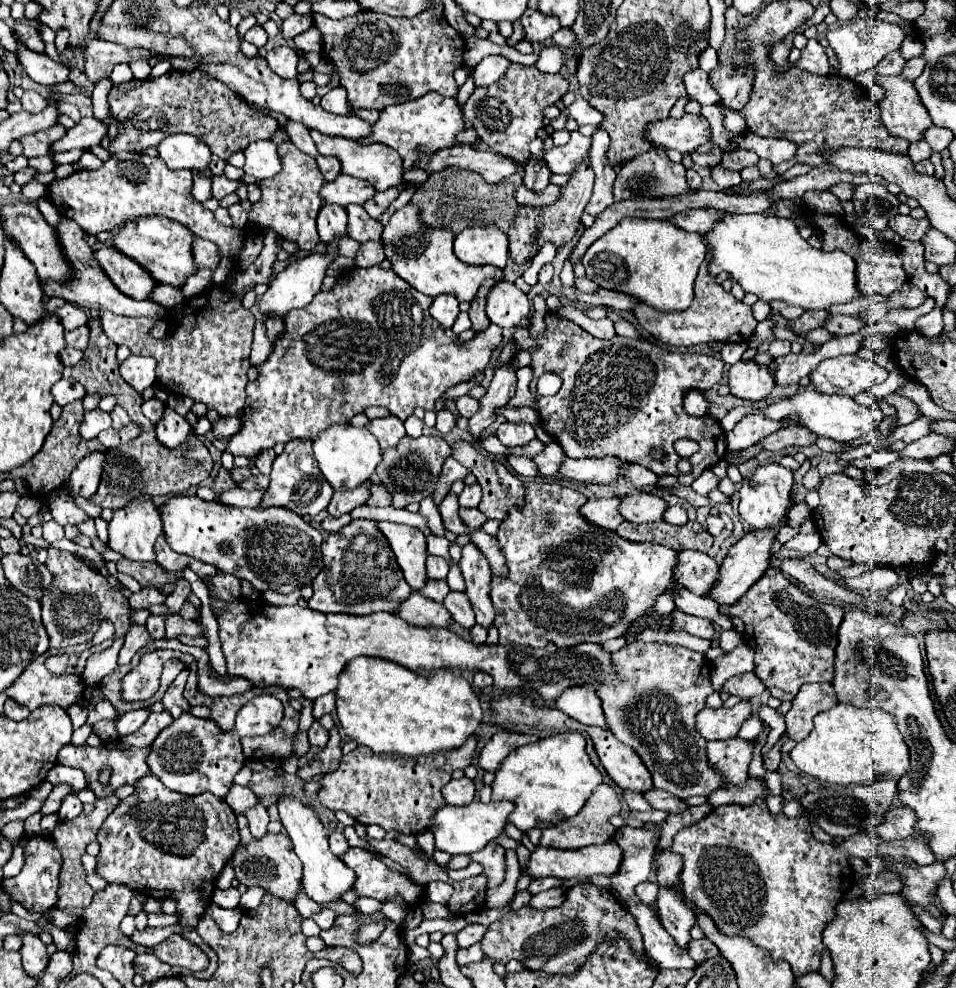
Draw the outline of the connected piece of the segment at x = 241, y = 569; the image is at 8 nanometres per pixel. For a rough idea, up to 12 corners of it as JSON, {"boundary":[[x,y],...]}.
{"boundary":[[198,496],[158,506],[174,552],[258,592],[322,572],[322,534],[288,508]]}

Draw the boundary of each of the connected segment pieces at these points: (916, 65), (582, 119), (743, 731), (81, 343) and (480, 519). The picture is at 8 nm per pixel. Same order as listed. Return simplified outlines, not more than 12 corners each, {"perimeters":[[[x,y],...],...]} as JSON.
{"perimeters":[[[924,56],[906,62],[902,76],[916,80],[926,64]],[[576,98],[550,120],[552,130],[562,130],[568,118],[578,124],[598,126],[604,116],[584,98]],[[756,714],[742,724],[738,736],[756,740],[762,720]],[[80,326],[64,334],[66,344],[78,350],[88,346],[88,328]],[[460,508],[468,528],[480,528],[488,518],[478,508]]]}

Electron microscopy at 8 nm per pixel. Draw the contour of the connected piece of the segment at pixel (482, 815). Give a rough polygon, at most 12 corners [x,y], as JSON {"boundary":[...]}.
{"boundary":[[512,802],[444,804],[436,850],[474,854],[506,826]]}

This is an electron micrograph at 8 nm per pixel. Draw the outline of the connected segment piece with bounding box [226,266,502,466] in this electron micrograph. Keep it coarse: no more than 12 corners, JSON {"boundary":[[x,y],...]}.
{"boundary":[[392,270],[292,310],[226,450],[400,420],[486,370]]}

